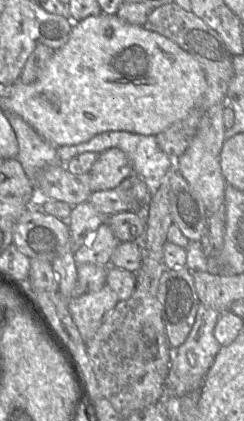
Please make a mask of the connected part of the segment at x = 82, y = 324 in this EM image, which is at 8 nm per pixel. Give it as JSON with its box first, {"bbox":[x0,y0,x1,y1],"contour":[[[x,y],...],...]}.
{"bbox":[67,285,118,343],"contour":[[[107,285],[98,292],[86,293],[67,301],[69,312],[85,343],[94,336],[118,301],[116,294]]]}

